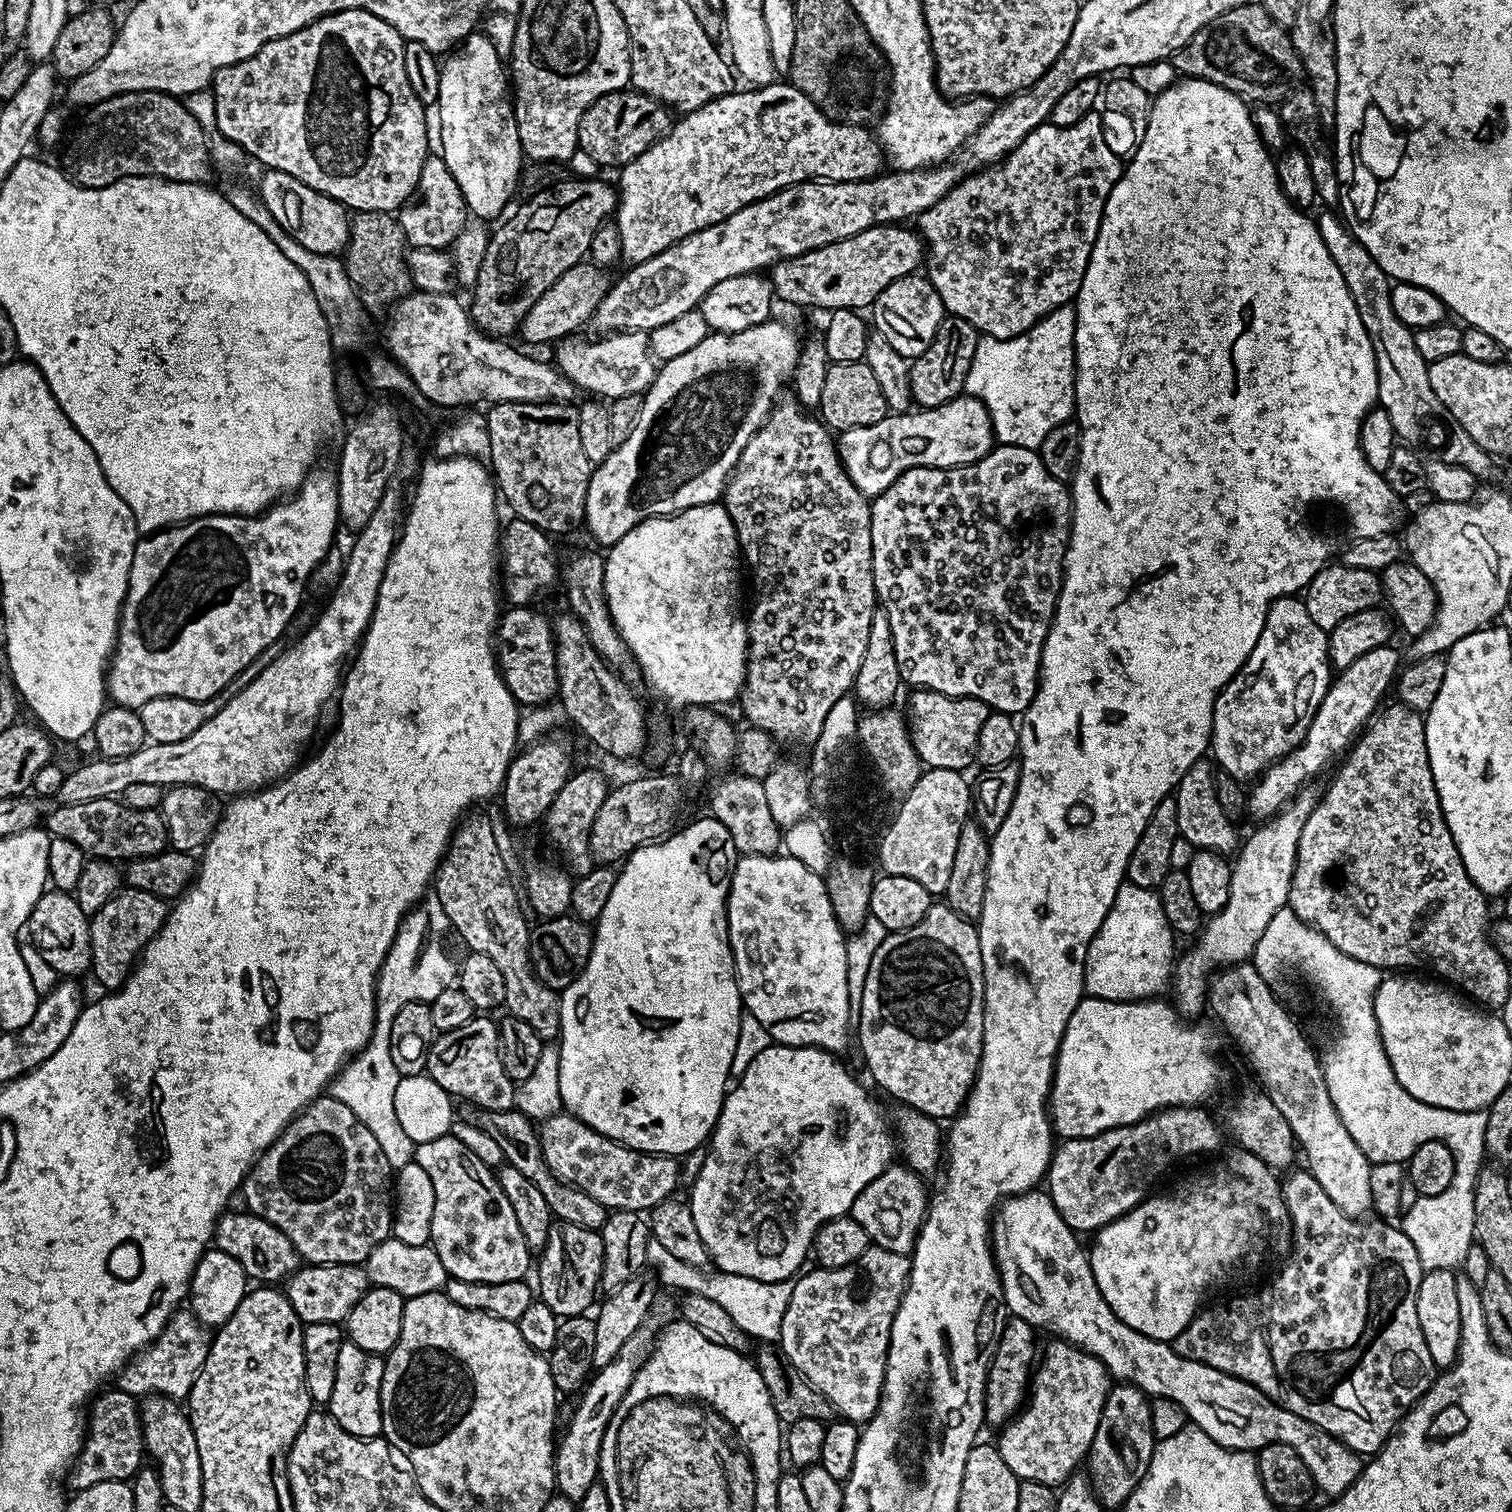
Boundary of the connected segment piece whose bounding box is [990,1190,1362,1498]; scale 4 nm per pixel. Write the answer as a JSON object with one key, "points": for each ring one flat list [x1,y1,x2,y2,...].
{"points":[[1044,1190,1023,1192,1000,1201,991,1221,990,1239,992,1254,996,1257,996,1270,1000,1273,1000,1285,1004,1291,1004,1305,1012,1316,1024,1319,1033,1329,1049,1328,1052,1334,1069,1344,1086,1350,1102,1366,1106,1366,1109,1377,1121,1384,1133,1384,1141,1388,1149,1398,1161,1396,1170,1398,1186,1410,1189,1421,1200,1428,1207,1436,1214,1438,1218,1446,1231,1448,1234,1452,1251,1452,1264,1448,1268,1444,1288,1444,1306,1462,1306,1470,1310,1470,1313,1485,1325,1492,1325,1497,1341,1496,1356,1481,1362,1467,1360,1453,1350,1450,1338,1438,1326,1434,1314,1422,1306,1422,1306,1418,1298,1418,1298,1414,1290,1414,1278,1402,1271,1400,1262,1390,1255,1388,1250,1382,1242,1382,1242,1378,1234,1378,1222,1370,1214,1370,1214,1366,1206,1366,1197,1360,1182,1358,1173,1350,1171,1343,1146,1338,1146,1334,1138,1334,1114,1310,1110,1310,1110,1302,1102,1298,1102,1290,1098,1290,1098,1282,1094,1282,1094,1270,1088,1261,1088,1252,1080,1245,1081,1237,1073,1232,1070,1226,1058,1214,1052,1197]]}

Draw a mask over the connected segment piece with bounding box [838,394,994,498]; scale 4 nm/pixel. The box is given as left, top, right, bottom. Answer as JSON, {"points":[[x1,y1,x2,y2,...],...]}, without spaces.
{"points":[[961,394,937,408,920,408,899,414,889,414,874,426,846,428,839,433,838,451,844,472,863,496,875,498,883,494,894,481,911,468,956,468,959,464,973,464,994,447,992,419,988,408,973,396]]}

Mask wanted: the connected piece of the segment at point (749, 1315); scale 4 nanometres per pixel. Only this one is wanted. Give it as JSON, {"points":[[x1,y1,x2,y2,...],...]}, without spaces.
{"points":[[649,1237,646,1246,645,1265,652,1268,658,1278,657,1281,663,1286,672,1286,678,1292,692,1292,702,1294,722,1306,734,1322,743,1332,751,1338,763,1343,775,1343,779,1341,782,1328,782,1317,789,1305,791,1294,797,1279,795,1277,784,1280,760,1280,746,1272,722,1270,706,1274,701,1267,695,1264,679,1261,674,1258,670,1250,667,1250,657,1239]]}

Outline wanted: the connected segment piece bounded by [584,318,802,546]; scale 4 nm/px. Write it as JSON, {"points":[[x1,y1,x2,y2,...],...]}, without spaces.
{"points":[[769,318,764,324,741,332,712,332,694,350,686,350,686,354,659,365,655,382,643,393,640,417,626,442,615,445,611,454,593,467,584,524,598,543,617,544,634,526,652,516,672,516,687,508,717,503,723,497,724,486,742,450,746,450,746,442,781,399,780,387,793,379,802,340,790,325,776,319]]}

